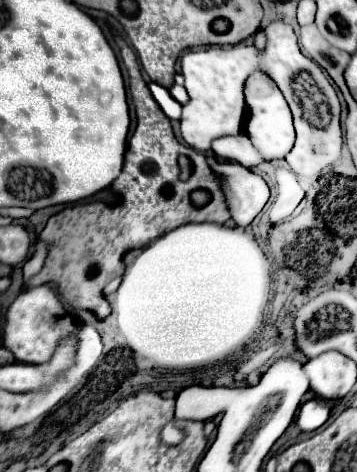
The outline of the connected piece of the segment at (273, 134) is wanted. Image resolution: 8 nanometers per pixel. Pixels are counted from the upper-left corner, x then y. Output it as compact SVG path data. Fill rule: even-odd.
M256 70L248 76L248 80L244 84L244 94L246 94L248 110L250 110L250 116L246 122L246 134L250 136L252 144L258 148L258 152L262 154L264 160L270 160L270 162L284 160L296 140L292 112L290 112L290 106L288 106L284 94L276 86L276 82L262 70Z

